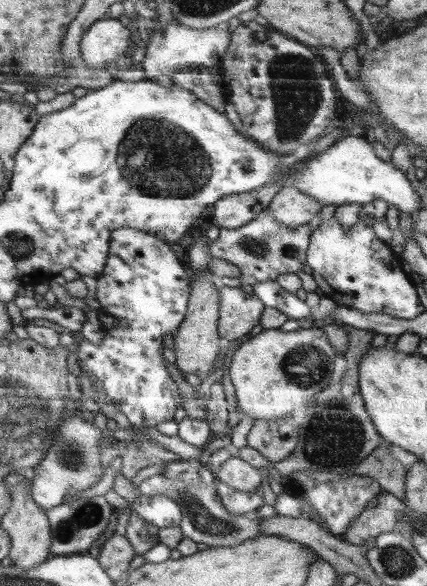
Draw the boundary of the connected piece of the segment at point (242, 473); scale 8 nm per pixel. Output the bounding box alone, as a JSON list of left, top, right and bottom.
[215,457,261,493]

